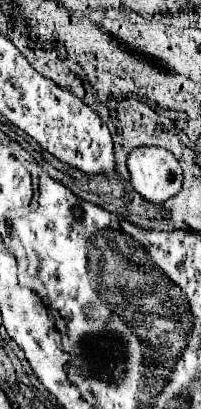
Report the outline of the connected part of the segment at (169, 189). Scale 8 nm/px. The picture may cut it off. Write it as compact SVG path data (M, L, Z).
M137 147L127 157L133 189L147 201L163 203L181 189L181 167L173 153L161 147Z

